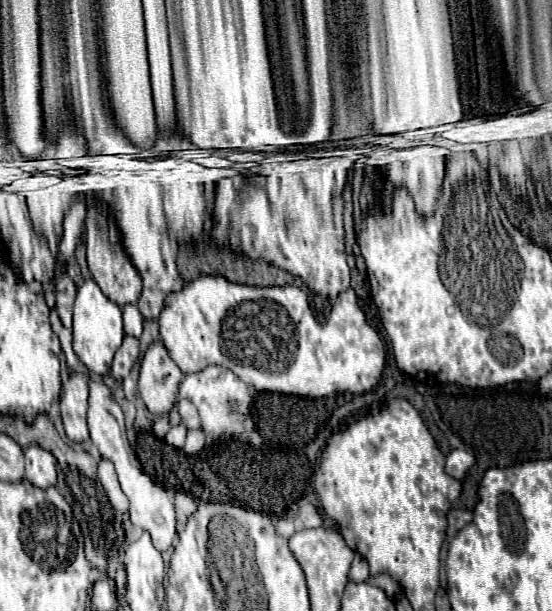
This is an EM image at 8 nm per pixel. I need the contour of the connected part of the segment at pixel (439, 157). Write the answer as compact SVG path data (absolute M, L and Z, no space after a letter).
M422 145L407 149L387 149L379 147L368 157L366 165L379 167L387 180L396 182L397 187L405 187L411 193L417 213L431 215L435 209L435 199L439 195L439 187L443 181L443 170L445 170L445 157L449 150L432 145Z

